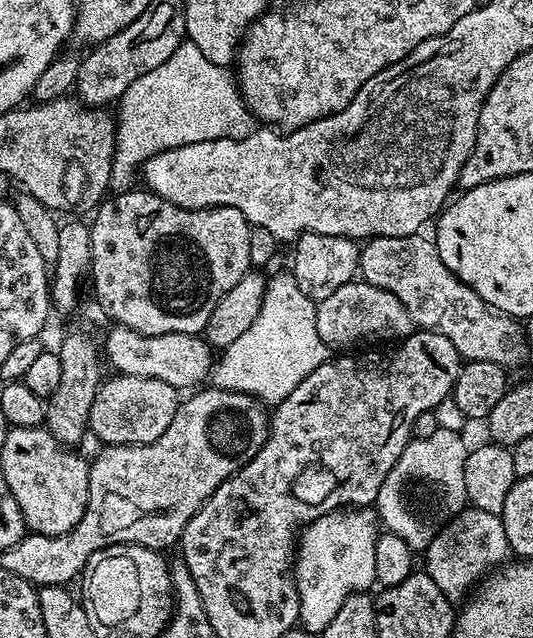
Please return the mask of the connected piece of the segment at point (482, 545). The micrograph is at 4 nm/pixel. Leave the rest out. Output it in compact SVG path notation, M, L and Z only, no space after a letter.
M467 506L449 520L451 521L439 533L436 532L431 537L430 544L425 549L424 574L436 583L451 603L458 604L467 599L477 568L503 565L509 559L511 551L501 516Z

